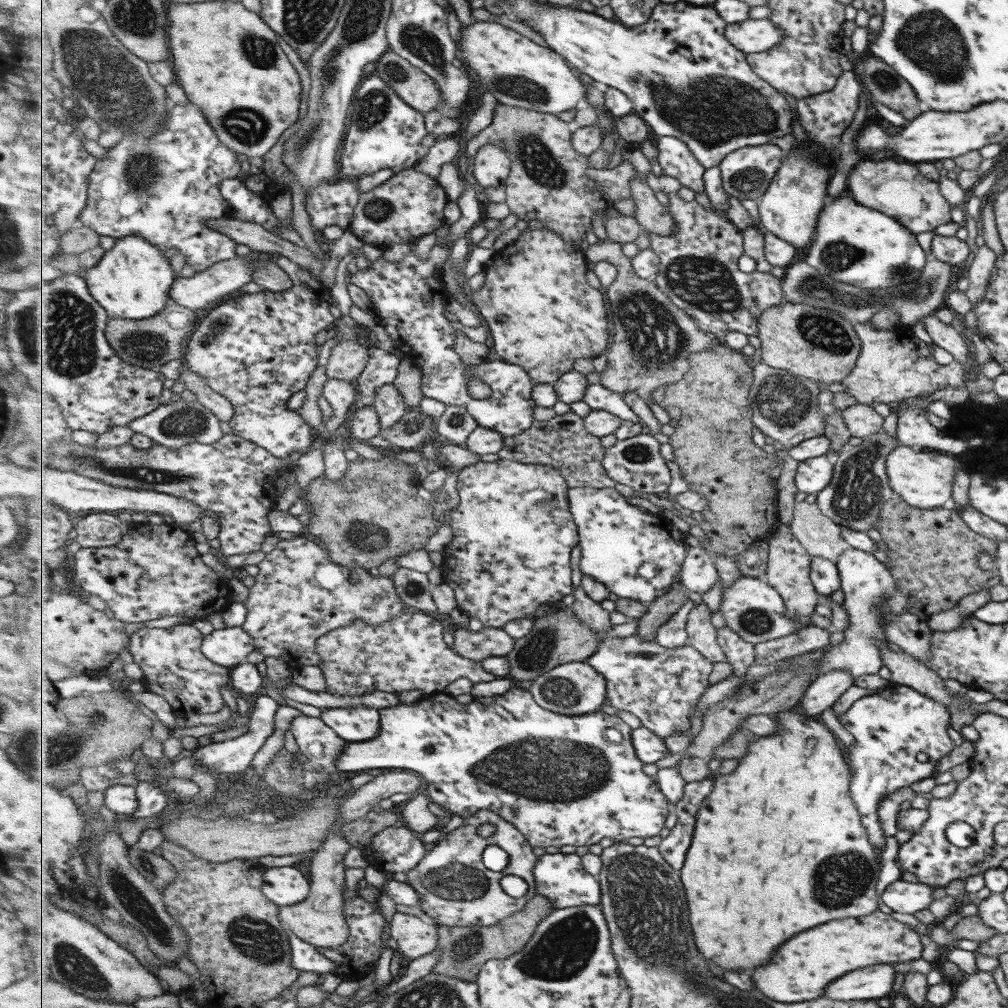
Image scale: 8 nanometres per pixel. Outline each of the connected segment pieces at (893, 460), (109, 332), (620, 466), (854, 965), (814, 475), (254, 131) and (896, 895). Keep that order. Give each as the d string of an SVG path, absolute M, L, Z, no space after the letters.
M899 444L885 460L885 475L894 496L913 508L935 510L951 504L951 484L957 467L959 464L955 464L955 458L945 456L938 450L917 450Z
M165 311L146 319L123 319L121 317L110 317L106 328L106 337L111 346L123 360L136 367L158 369L159 366L167 364L169 360L184 360L185 346L190 334L197 326L197 320L181 328L173 328L169 322L169 316Z
M645 431L639 436L616 442L606 449L603 466L613 480L631 487L636 494L667 495L671 486L671 470L661 456L661 442L651 432Z
M877 909L865 916L854 919L833 920L831 924L821 924L807 932L799 932L793 940L783 944L775 952L769 968L757 968L753 980L761 992L771 996L777 1002L797 1004L807 1000L821 998L823 988L833 980L845 976L847 972L863 969L867 966L889 965L917 960L921 957L923 946L915 930L894 920L890 914Z
M825 455L799 462L796 486L806 495L821 492L832 478L832 466Z
M203 1L197 4L175 4L169 10L169 20L171 20L171 52L173 54L201 54L201 56L173 56L175 58L175 70L177 72L177 80L183 86L183 90L187 92L189 100L193 104L197 104L203 114L207 116L207 120L211 120L211 126L215 128L215 132L219 132L219 140L235 152L245 154L248 158L259 158L265 156L281 138L281 134L295 125L301 114L301 96L303 96L303 82L299 72L295 70L295 66L289 62L289 56L283 52L281 44L279 44L279 36L277 32L271 28L269 24L256 12L251 12L246 8L242 1Z
M900 878L886 886L879 898L879 902L885 904L892 912L903 914L913 914L926 909L931 901L931 886L906 882Z

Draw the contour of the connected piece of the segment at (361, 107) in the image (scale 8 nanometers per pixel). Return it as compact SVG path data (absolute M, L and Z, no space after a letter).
M370 70L362 80L352 104L351 126L340 156L340 179L371 176L383 168L390 168L393 175L413 169L419 160L430 154L439 140L429 134L425 115L407 104L386 80Z

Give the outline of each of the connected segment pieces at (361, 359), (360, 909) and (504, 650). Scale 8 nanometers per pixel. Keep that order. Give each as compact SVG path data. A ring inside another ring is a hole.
M341 340L332 348L326 373L330 379L358 382L370 362L369 347L358 341Z
M357 893L354 899L345 897L344 901L346 919L350 925L350 940L347 941L346 944L343 944L343 946L339 946L339 948L318 948L319 952L325 955L327 959L331 959L333 963L339 965L333 974L336 974L339 978L345 977L345 979L354 978L358 980L363 978L365 973L371 971L371 967L381 958L381 954L390 947L395 951L392 963L390 964L390 973L392 974L393 980L399 979L408 964L408 960L404 954L398 952L398 948L394 946L392 940L388 941L388 944L383 942L383 934L385 934L385 928L387 928L387 920L385 920L381 908L367 902L367 900L359 897Z
M455 625L453 650L458 656L481 663L491 656L504 656L515 648L517 638L513 638L504 628L485 627L472 632L467 627Z

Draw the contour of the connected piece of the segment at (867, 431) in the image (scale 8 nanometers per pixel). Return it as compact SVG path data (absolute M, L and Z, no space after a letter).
M857 403L840 411L850 436L864 439L866 436L881 430L883 417L869 405Z

